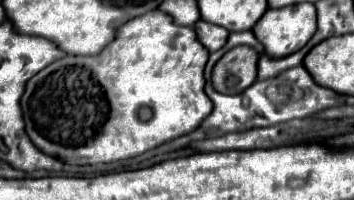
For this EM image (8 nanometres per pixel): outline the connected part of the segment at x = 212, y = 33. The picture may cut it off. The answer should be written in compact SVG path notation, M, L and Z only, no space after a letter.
M198 20L194 24L194 30L198 34L198 40L210 50L210 52L216 52L220 50L226 40L228 40L228 30L222 28L222 26L216 26L216 24L210 24L210 22L204 22L204 20Z

